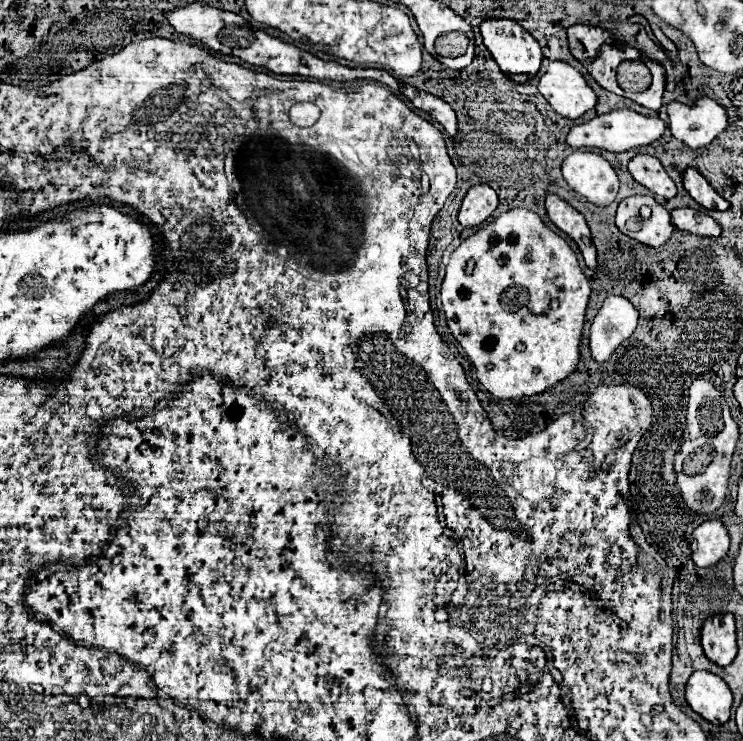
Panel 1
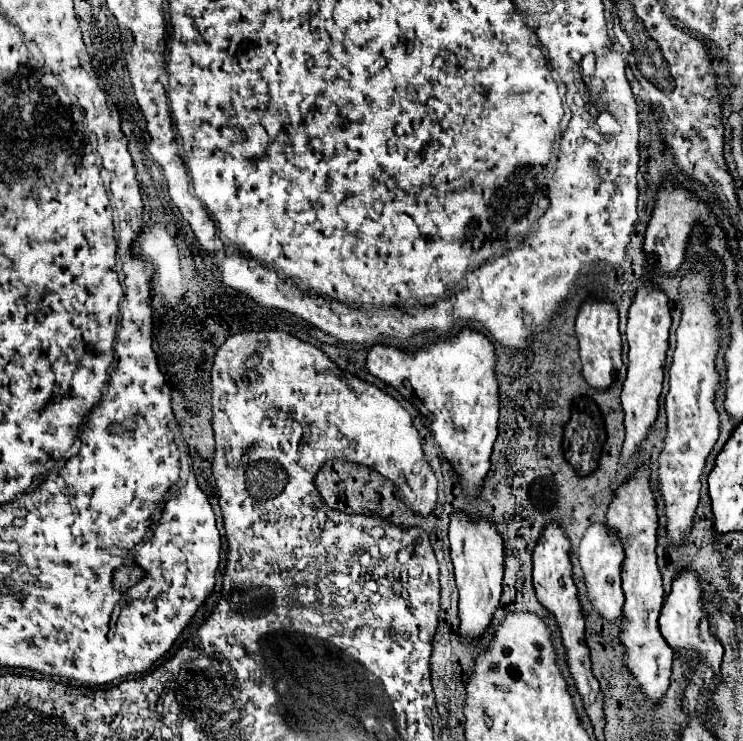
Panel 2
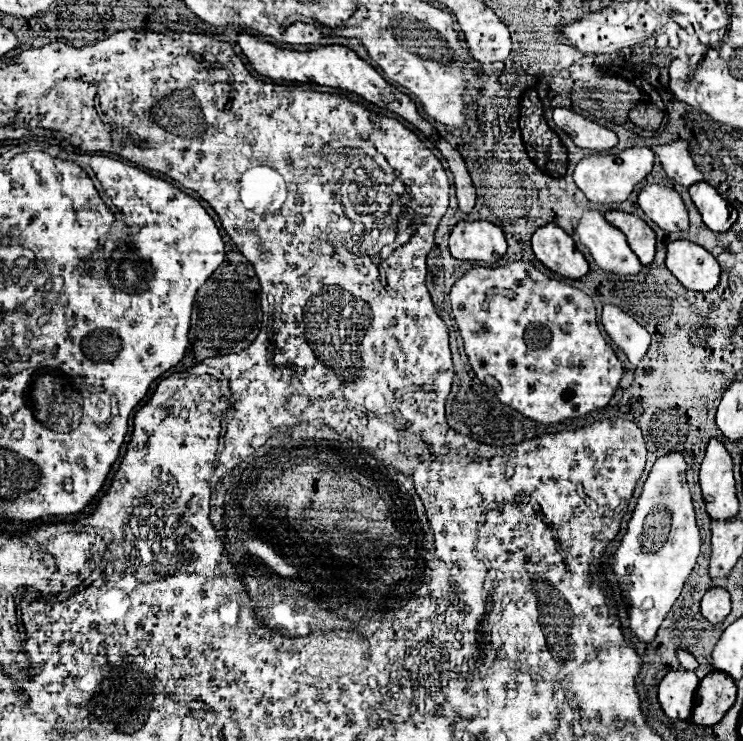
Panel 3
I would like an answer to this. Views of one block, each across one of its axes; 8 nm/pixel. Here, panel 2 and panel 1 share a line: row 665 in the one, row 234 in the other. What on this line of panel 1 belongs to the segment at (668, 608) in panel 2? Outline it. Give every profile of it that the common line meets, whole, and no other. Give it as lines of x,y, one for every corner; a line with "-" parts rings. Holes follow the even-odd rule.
692,208
672,210
672,224
678,230
692,232
696,236
720,236
722,234
722,230
714,218
698,212
698,210
692,210

